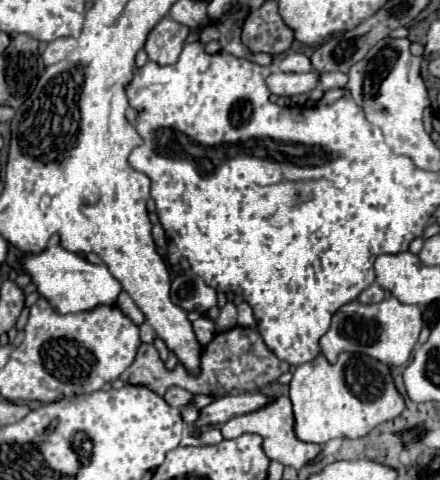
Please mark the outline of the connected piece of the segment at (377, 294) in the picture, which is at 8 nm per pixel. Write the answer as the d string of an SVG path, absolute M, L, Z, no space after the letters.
M371 284L369 288L365 288L361 294L359 294L359 302L363 304L371 304L371 302L379 302L385 298L385 292L379 284Z

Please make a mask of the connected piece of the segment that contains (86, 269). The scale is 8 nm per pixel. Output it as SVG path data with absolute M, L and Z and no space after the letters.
M53 236L53 246L47 246L47 250L43 250L41 254L27 256L23 260L23 268L31 276L39 294L47 298L61 314L91 310L99 304L115 304L121 292L119 280L107 270L105 264L91 264L79 254L61 248L57 236Z

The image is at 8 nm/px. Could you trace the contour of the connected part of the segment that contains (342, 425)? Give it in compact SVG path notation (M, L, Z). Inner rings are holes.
M343 352L337 364L329 364L319 354L315 360L295 368L289 388L295 434L299 440L313 444L325 444L333 438L361 438L405 410L405 398L395 386L391 366L363 354Z

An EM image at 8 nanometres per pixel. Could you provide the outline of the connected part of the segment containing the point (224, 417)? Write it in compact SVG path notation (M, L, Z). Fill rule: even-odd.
M237 394L237 396L215 398L209 406L199 410L199 418L193 422L193 426L203 428L203 426L211 426L211 424L223 424L233 416L263 408L269 400L271 398L263 396L263 394Z

